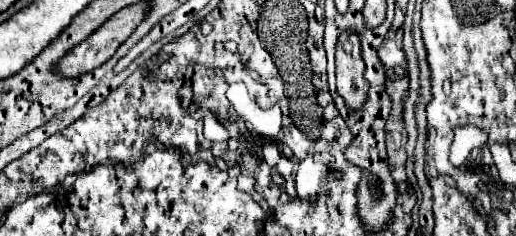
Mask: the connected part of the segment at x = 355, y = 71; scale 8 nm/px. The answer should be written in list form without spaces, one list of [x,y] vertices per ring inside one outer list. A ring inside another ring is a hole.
[[[345,31],[339,35],[337,41],[337,53],[335,53],[335,65],[337,65],[337,93],[345,99],[345,105],[349,111],[359,113],[363,105],[367,103],[367,91],[369,81],[365,79],[365,63],[361,57],[361,45],[359,37],[351,31]]]

